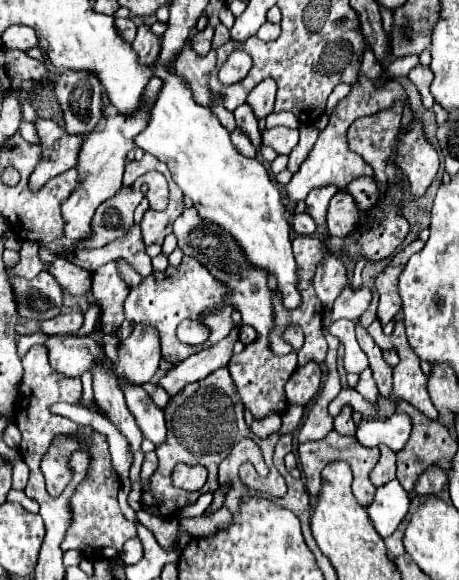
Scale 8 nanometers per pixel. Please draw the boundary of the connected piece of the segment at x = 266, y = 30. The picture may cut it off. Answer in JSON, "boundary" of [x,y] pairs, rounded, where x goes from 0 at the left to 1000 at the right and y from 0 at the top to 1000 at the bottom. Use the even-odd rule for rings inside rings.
{"boundary":[[[575,40],[575,43],[566,47],[566,53],[558,57],[558,64],[562,64],[562,67],[571,67],[571,71],[597,71],[597,67],[606,67],[606,64],[610,64],[610,43]]]}

